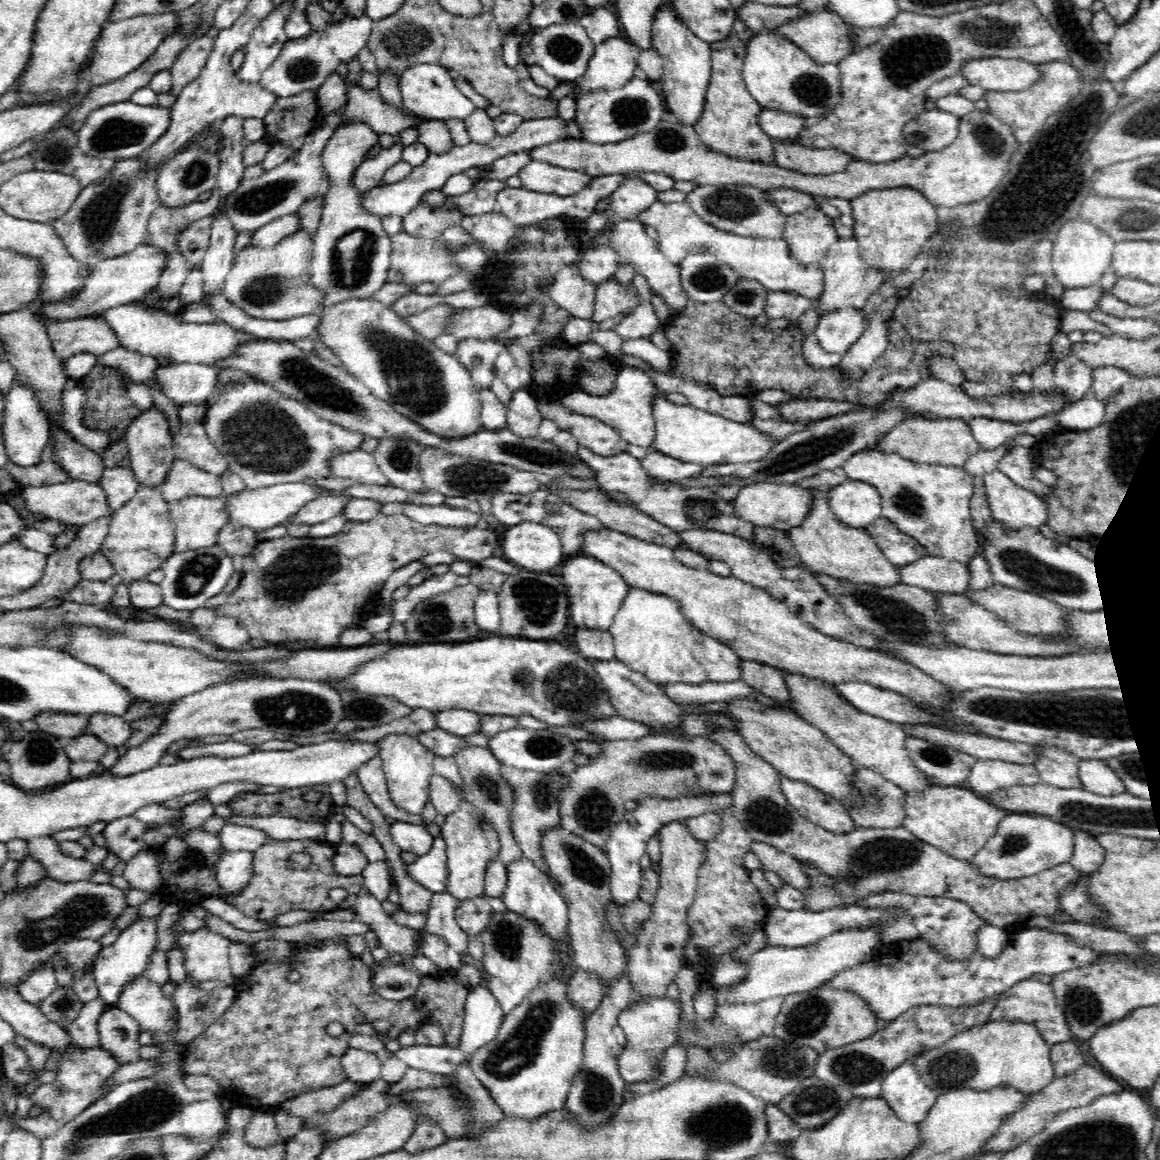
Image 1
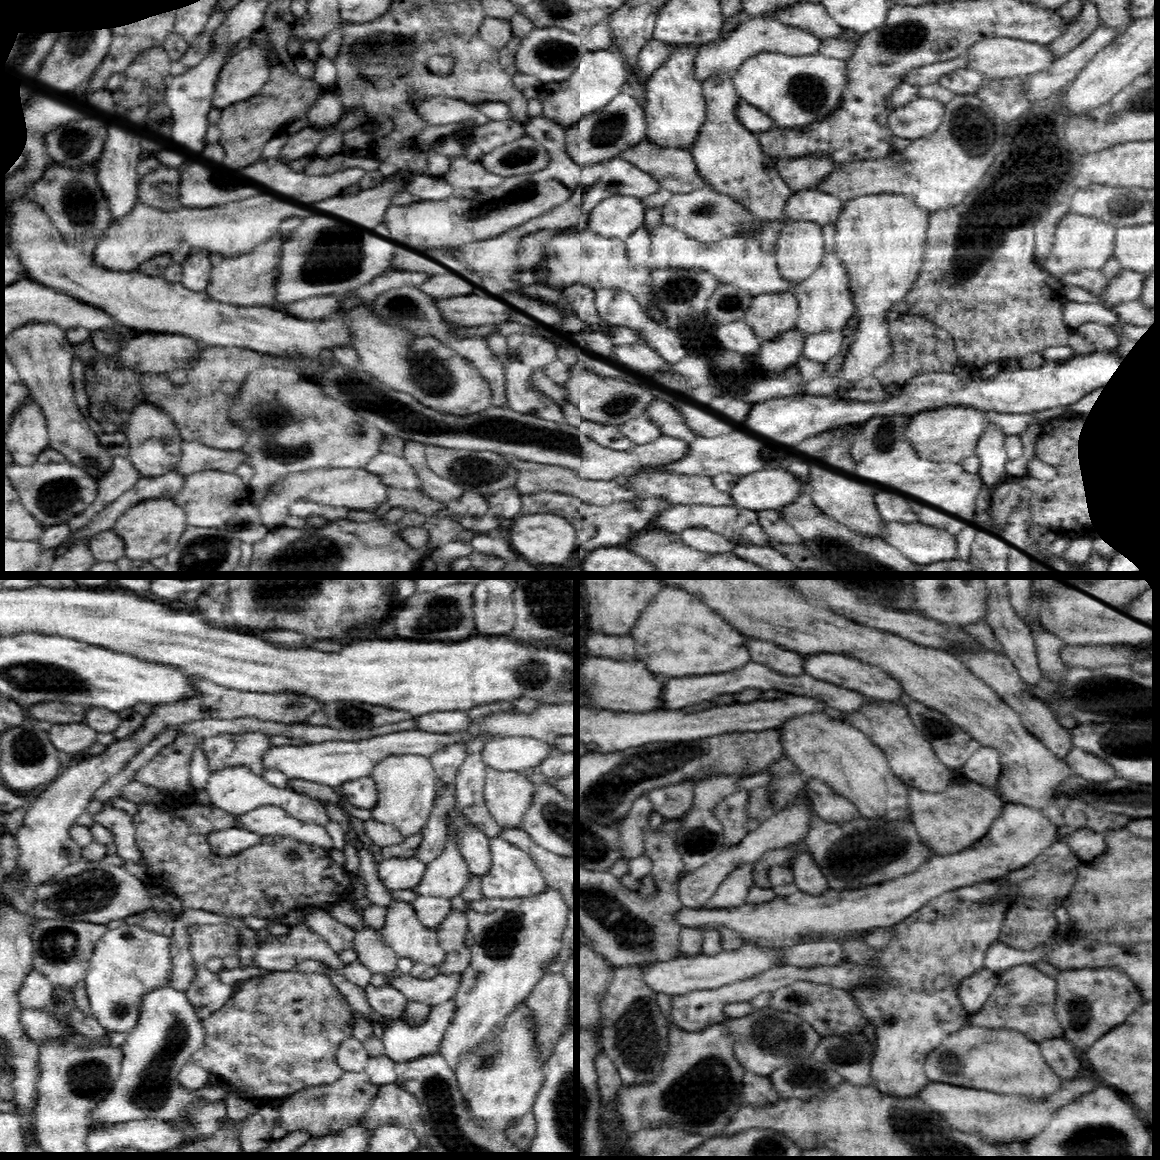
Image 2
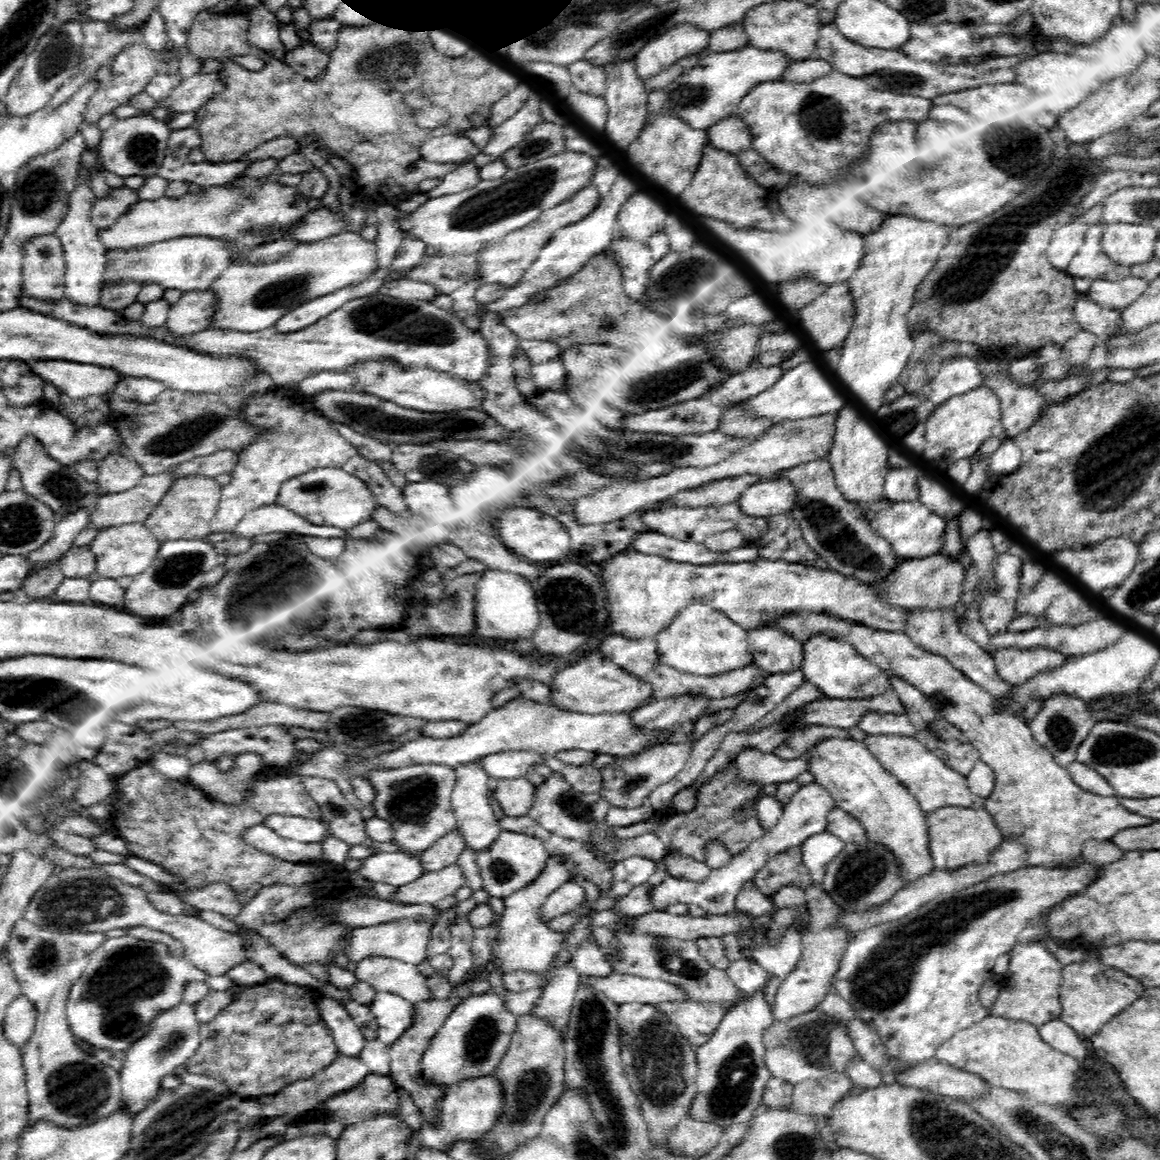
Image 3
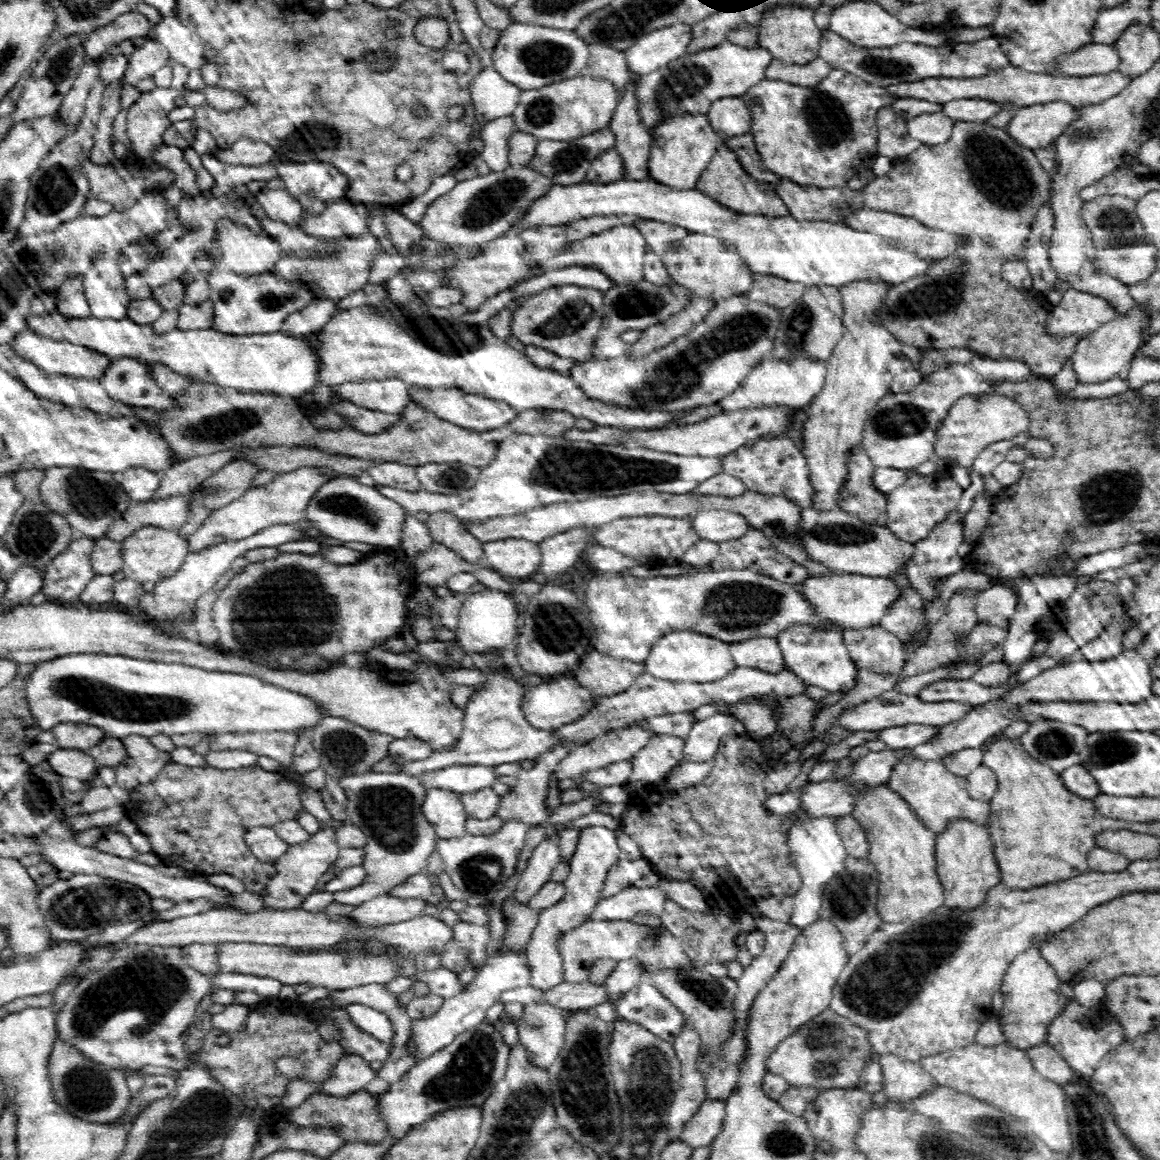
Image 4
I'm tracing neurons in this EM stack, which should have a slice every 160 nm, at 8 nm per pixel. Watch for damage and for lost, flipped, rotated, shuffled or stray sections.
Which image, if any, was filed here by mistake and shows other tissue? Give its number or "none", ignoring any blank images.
none

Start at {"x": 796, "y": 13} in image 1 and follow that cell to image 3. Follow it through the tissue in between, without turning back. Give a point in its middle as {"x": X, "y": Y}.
{"x": 887, "y": 70}

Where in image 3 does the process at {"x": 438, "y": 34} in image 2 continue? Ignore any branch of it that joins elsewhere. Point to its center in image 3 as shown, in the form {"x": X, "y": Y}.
{"x": 355, "y": 108}

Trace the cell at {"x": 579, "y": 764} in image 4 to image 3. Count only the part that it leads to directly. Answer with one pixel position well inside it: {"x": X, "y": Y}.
{"x": 665, "y": 714}

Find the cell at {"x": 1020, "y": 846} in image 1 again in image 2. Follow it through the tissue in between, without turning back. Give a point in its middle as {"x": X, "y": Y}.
{"x": 1021, "y": 833}

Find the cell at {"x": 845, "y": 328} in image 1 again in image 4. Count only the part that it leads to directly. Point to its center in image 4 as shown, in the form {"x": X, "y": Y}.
{"x": 794, "y": 383}

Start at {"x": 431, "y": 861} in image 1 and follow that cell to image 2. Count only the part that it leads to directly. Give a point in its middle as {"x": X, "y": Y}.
{"x": 395, "y": 874}

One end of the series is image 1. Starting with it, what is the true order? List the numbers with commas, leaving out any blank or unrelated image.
1, 2, 3, 4

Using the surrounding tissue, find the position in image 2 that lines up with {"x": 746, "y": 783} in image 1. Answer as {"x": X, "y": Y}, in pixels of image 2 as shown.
{"x": 762, "y": 769}

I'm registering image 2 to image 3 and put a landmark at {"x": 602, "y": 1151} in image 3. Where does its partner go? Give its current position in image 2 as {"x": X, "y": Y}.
{"x": 587, "y": 1149}

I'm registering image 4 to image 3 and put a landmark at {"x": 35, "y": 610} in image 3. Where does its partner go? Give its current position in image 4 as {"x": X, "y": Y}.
{"x": 62, "y": 608}

